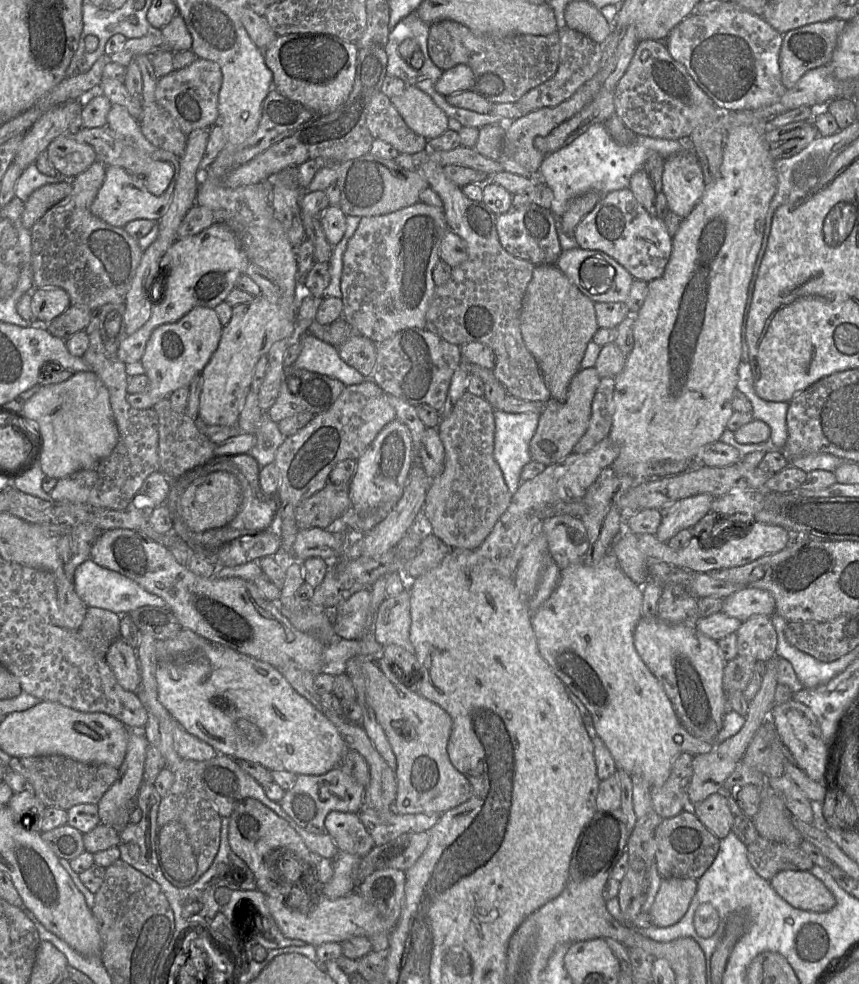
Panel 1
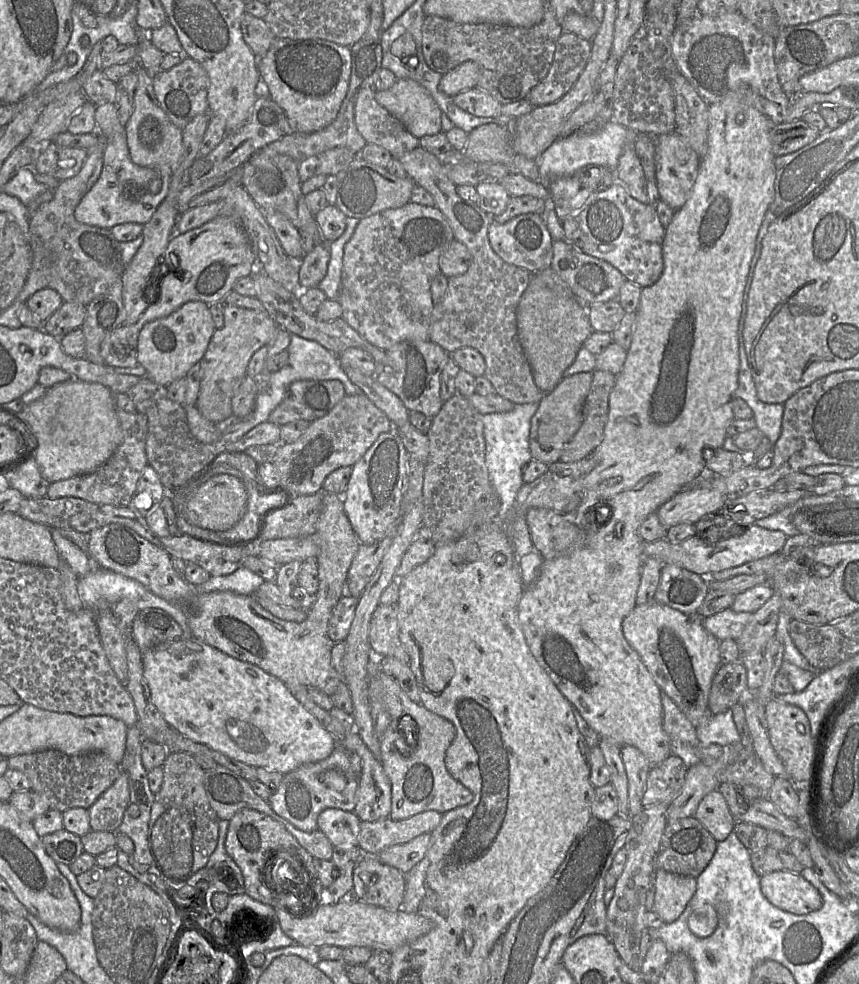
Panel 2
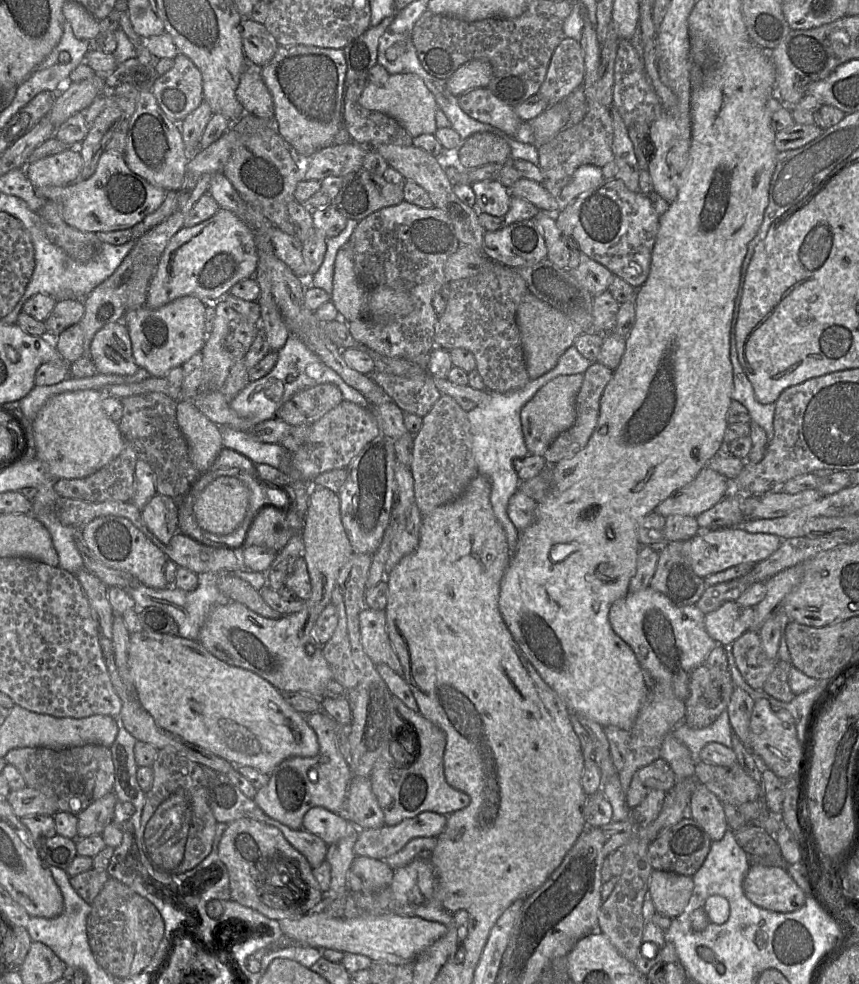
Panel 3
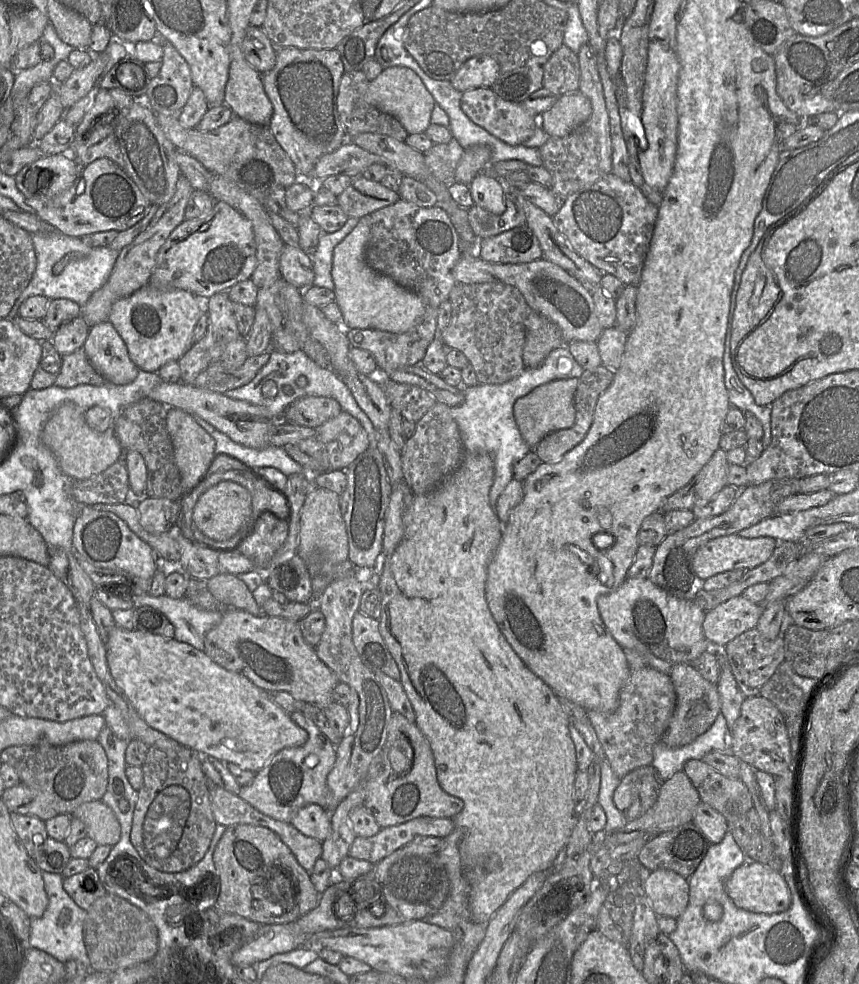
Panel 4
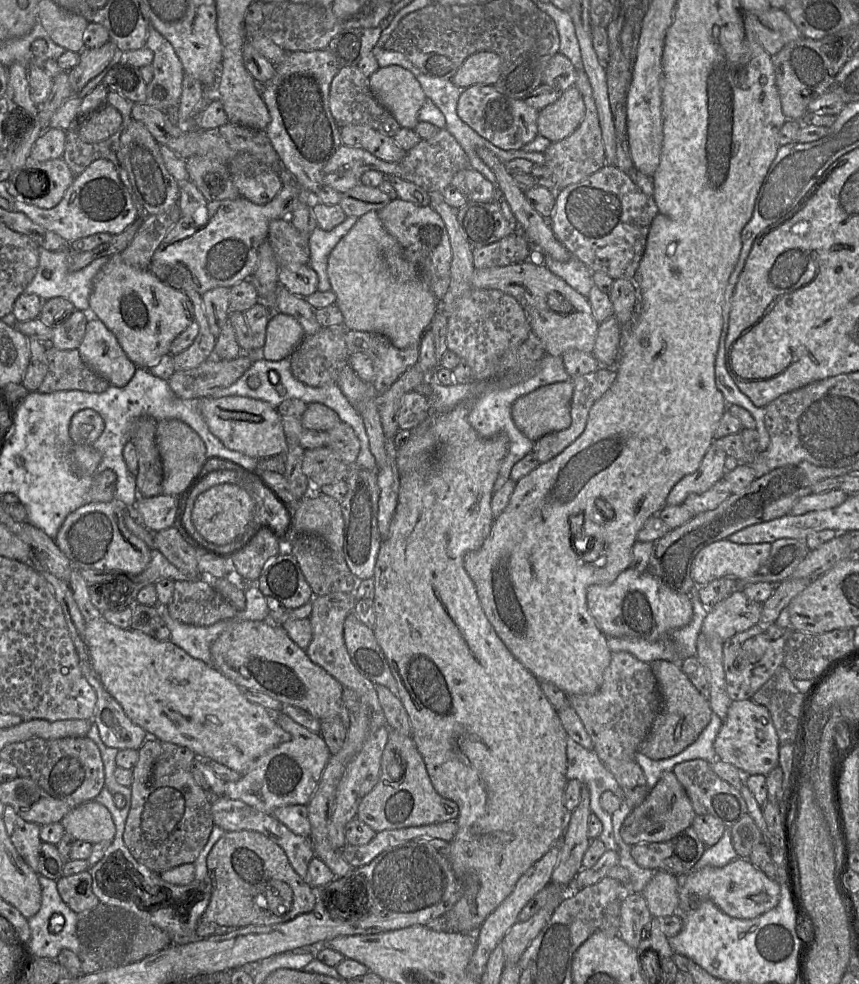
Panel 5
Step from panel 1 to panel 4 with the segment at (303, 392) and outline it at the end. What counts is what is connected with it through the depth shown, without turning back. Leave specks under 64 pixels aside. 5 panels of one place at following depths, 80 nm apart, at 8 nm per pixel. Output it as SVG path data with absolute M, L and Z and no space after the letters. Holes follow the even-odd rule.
M307 396L300 398L285 409L283 420L308 428L317 428L341 412L339 402L330 397Z

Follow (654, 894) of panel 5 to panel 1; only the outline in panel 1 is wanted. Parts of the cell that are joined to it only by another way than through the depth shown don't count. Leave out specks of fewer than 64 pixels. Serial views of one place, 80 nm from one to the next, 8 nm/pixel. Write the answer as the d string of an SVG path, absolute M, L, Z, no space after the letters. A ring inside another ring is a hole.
M662 879L649 911L653 926L669 927L680 921L687 912L696 890L696 879Z

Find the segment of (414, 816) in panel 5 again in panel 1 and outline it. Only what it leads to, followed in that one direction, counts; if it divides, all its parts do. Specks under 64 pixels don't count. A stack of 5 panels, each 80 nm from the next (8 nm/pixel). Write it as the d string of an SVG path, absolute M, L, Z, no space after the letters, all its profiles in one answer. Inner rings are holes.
M382 653L359 657L366 681L367 703L373 708L397 759L394 811L402 815L441 815L468 801L472 796L471 784L453 766L447 753L453 729L451 716L436 703L401 683Z

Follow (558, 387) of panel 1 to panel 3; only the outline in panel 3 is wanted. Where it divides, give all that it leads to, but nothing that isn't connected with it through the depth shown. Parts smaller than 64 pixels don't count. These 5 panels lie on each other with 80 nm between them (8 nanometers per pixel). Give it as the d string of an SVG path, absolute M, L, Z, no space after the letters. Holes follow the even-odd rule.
M527 292L518 305L516 323L520 331L526 369L530 379L536 379L553 369L562 354L582 334L582 329L566 315Z

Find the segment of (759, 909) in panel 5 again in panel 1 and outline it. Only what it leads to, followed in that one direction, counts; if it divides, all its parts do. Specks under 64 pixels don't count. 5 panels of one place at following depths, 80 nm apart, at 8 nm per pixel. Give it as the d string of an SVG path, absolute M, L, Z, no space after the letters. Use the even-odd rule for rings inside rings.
M781 871L769 883L794 908L822 913L835 905L833 894L809 871Z

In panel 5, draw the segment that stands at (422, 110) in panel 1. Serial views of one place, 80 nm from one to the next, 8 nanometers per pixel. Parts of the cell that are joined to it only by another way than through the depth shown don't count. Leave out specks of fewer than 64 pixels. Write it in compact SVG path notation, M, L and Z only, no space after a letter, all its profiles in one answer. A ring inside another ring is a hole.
M398 65L380 67L370 77L370 87L380 103L393 115L401 127L414 130L419 110L427 97L414 74Z

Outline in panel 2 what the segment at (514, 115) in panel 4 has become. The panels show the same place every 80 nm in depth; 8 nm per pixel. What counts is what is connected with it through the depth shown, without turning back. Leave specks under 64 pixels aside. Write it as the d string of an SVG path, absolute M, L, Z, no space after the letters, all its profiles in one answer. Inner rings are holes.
M477 87L465 90L452 98L459 108L474 116L502 118L502 104Z

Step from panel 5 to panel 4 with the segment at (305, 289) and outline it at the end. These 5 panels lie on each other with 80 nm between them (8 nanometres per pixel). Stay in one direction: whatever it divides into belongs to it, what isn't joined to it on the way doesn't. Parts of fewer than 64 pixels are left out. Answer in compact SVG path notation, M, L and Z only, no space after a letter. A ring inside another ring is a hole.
M283 246L280 255L280 271L286 282L300 290L313 285L314 271L310 255L300 247Z

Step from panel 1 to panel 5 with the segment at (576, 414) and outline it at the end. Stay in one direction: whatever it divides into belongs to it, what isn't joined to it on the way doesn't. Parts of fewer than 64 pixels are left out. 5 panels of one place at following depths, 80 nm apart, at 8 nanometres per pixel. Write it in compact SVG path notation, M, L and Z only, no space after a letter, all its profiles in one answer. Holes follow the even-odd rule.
M572 380L542 386L520 397L512 406L512 417L518 429L531 441L567 429L571 425L571 401L574 393Z

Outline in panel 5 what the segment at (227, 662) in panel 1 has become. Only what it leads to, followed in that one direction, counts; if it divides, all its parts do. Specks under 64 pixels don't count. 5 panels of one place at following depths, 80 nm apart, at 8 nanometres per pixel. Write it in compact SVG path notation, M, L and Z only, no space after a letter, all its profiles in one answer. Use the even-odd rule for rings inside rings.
M101 617L86 621L84 642L105 690L150 737L187 747L198 759L213 760L241 774L267 751L291 740L291 734L276 722L272 712L250 702L242 688L215 666L191 657L170 640L159 641L137 630L121 629Z

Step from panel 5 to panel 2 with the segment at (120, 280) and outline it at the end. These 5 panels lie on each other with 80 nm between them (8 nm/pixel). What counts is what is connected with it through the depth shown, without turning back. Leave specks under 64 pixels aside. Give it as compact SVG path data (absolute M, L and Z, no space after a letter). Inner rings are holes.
M189 301L169 316L146 323L139 332L137 361L156 384L167 387L173 381L186 377L187 372L203 358L216 331L209 305Z

